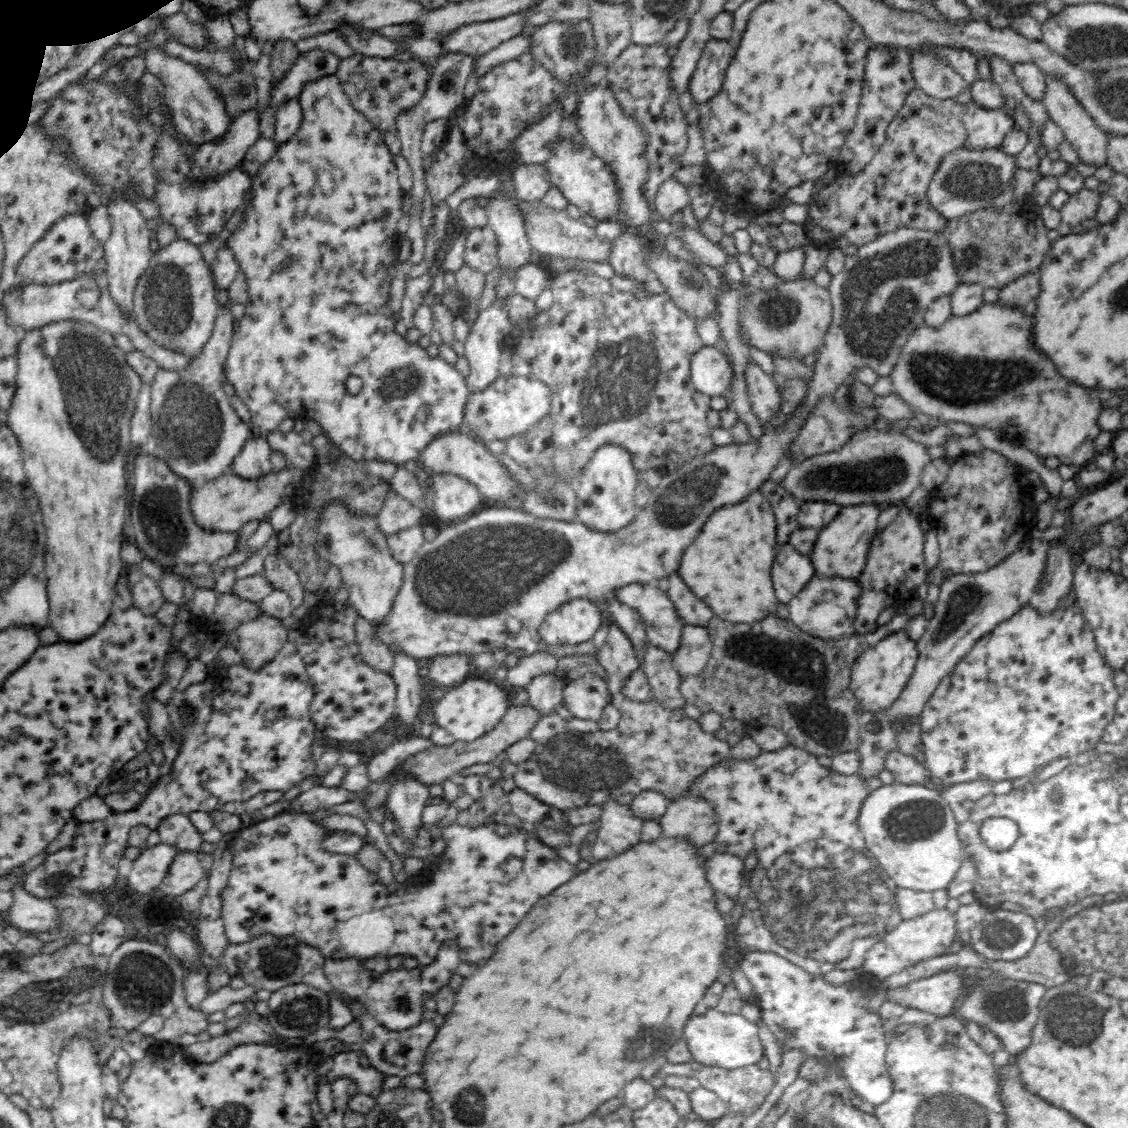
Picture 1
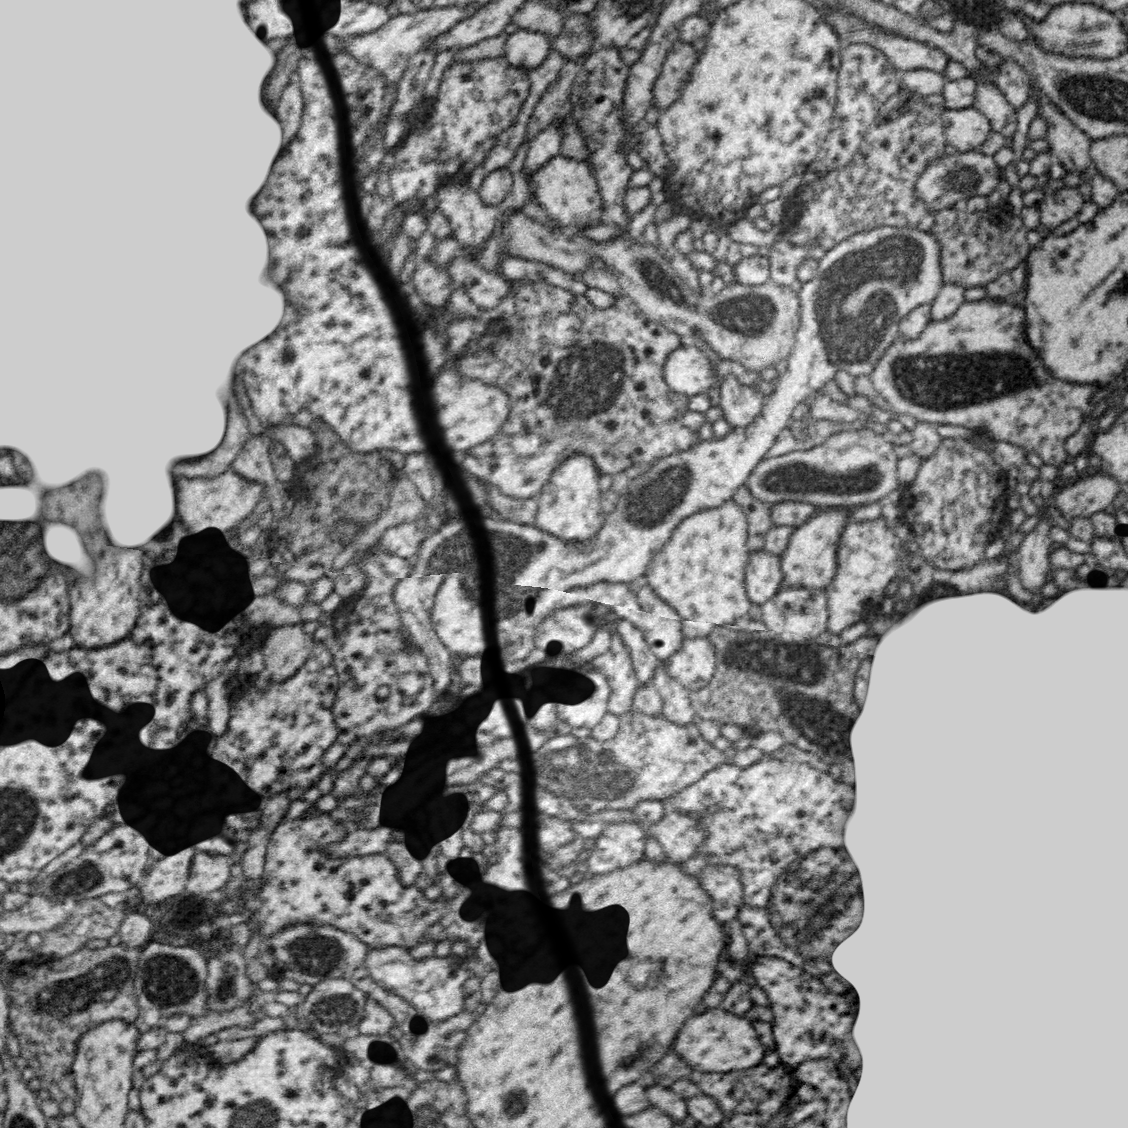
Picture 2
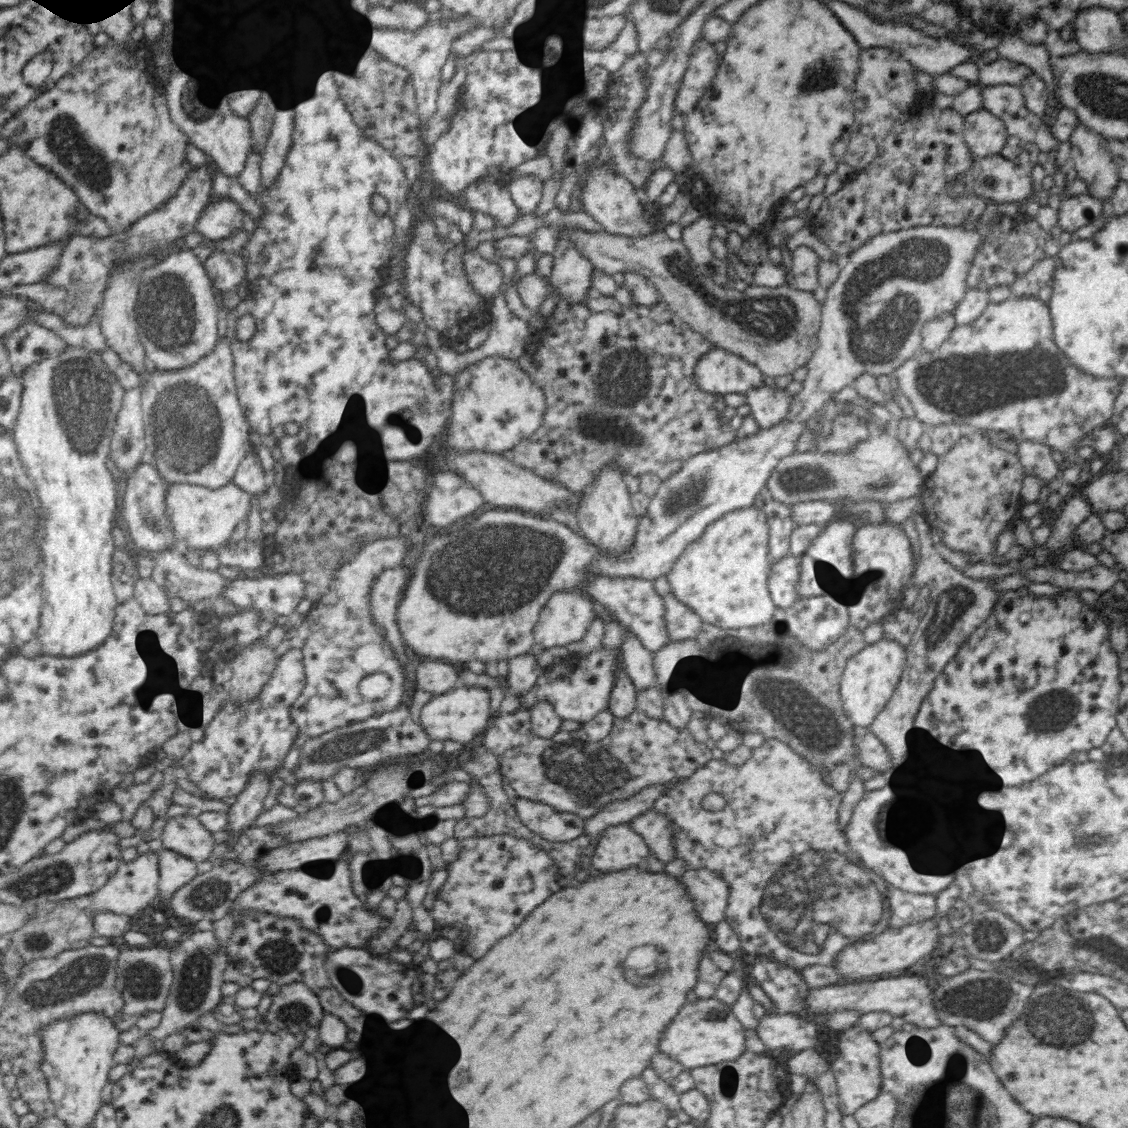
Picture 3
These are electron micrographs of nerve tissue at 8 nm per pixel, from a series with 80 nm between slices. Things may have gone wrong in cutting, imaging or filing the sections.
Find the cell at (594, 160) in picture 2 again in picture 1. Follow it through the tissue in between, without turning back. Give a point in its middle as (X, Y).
(639, 78)

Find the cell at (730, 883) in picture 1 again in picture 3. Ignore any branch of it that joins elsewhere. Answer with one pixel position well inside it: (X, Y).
(710, 893)

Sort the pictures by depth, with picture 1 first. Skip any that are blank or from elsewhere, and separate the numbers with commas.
1, 2, 3

